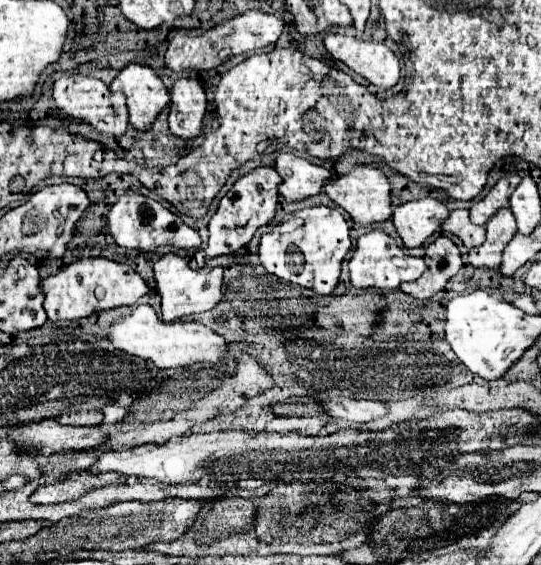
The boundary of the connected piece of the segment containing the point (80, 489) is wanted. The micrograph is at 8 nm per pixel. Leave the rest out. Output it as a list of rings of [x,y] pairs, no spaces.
[[[80,473],[78,477],[68,477],[56,485],[40,485],[30,497],[32,503],[64,503],[86,495],[92,489],[92,473]]]

